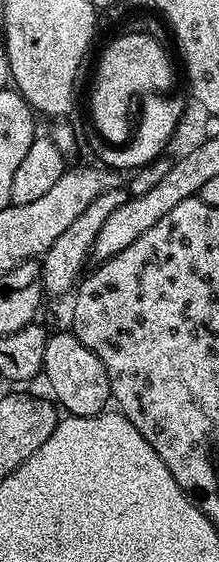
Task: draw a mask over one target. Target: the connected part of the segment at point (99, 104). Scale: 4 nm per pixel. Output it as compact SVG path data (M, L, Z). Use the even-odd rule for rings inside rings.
M121 34L105 46L97 62L97 79L93 82L93 95L89 98L89 110L93 113L93 126L98 135L110 147L121 148L131 135L129 109L133 98L165 92L173 82L173 66L165 50L149 34Z

